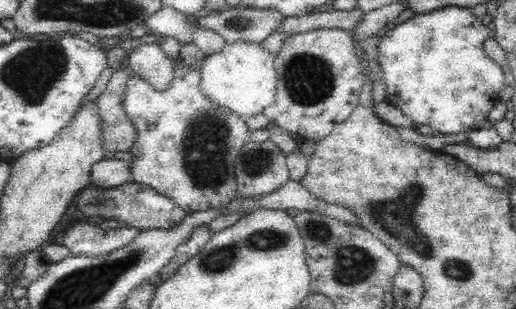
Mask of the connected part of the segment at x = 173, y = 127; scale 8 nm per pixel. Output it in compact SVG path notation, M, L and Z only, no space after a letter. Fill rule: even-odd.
M176 65L174 75L171 86L159 90L131 71L127 86L123 89L120 101L136 131L135 142L131 147L132 153L136 155L136 159L131 161L131 180L132 183L154 189L184 211L218 210L237 197L238 183L234 163L242 145L251 140L247 120L202 95L200 69L182 69Z

